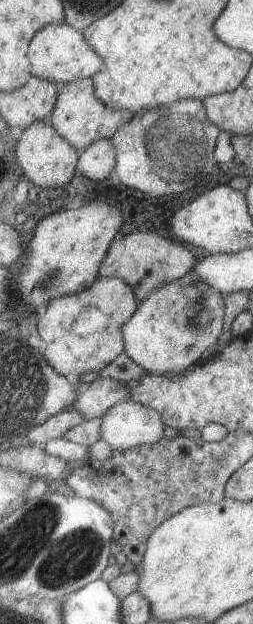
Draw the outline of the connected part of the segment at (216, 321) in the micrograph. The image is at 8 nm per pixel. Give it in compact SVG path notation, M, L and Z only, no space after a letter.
M194 272L154 288L142 301L137 303L135 312L123 323L121 334L123 350L127 357L147 374L175 375L199 361L203 351L217 342L223 331L223 295L216 293L207 283L199 280Z

